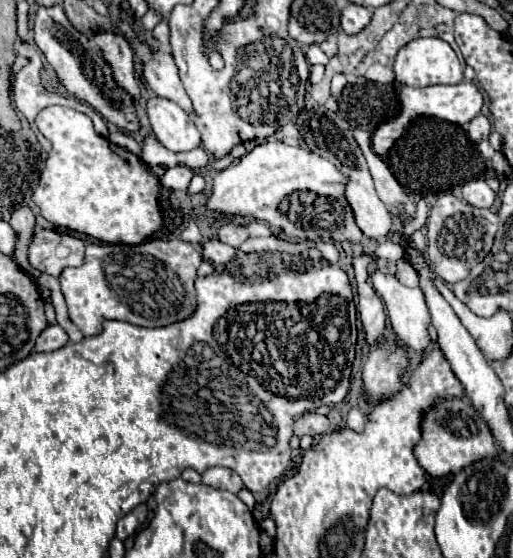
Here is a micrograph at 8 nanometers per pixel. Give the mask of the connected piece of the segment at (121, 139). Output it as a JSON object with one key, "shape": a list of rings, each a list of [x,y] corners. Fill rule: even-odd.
{"shape":[[[111,131],[109,141],[119,145],[119,147],[123,147],[123,149],[127,149],[127,151],[131,151],[131,153],[135,153],[135,155],[141,155],[139,143],[129,133],[125,133],[125,131]]]}

